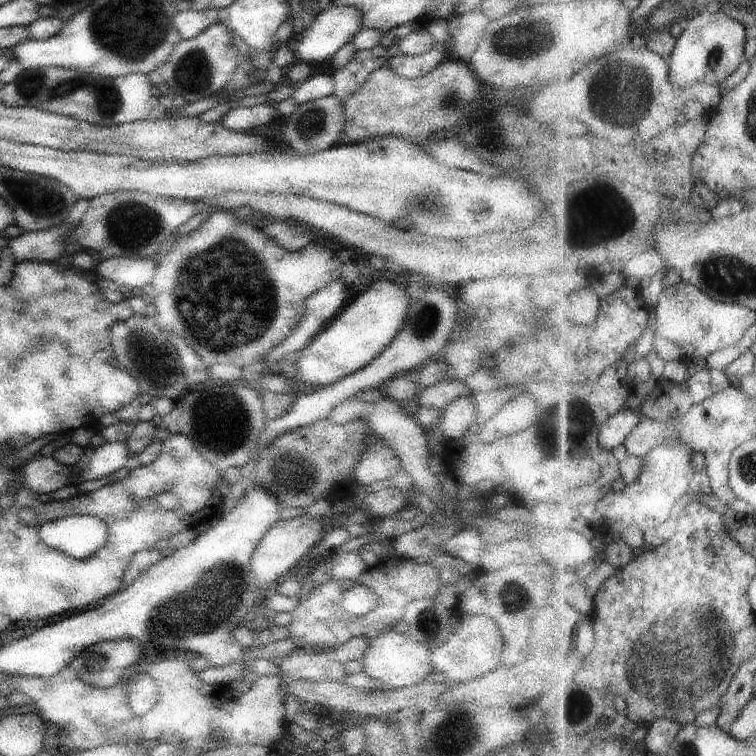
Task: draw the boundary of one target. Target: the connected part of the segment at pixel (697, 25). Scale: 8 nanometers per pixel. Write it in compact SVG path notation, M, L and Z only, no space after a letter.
M699 10L689 23L685 24L683 35L679 38L671 57L671 80L680 87L690 87L697 83L721 85L732 76L746 61L748 28L721 10L712 14Z

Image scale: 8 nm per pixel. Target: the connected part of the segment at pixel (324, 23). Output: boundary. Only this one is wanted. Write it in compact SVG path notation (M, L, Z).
M334 5L318 14L310 30L297 39L295 55L304 63L330 61L363 30L363 12L356 6Z

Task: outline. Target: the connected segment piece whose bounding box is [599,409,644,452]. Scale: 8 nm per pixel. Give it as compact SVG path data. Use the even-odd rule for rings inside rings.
M631 409L631 410L622 410L618 412L615 416L612 416L608 422L602 426L599 435L599 442L601 448L604 451L614 451L617 447L621 445L625 445L627 437L641 424L642 420L644 420L644 416L640 419L639 409Z

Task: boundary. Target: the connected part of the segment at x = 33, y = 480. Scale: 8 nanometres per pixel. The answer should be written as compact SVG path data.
M53 457L36 458L20 470L23 486L32 494L48 494L70 484L72 467L58 463Z

